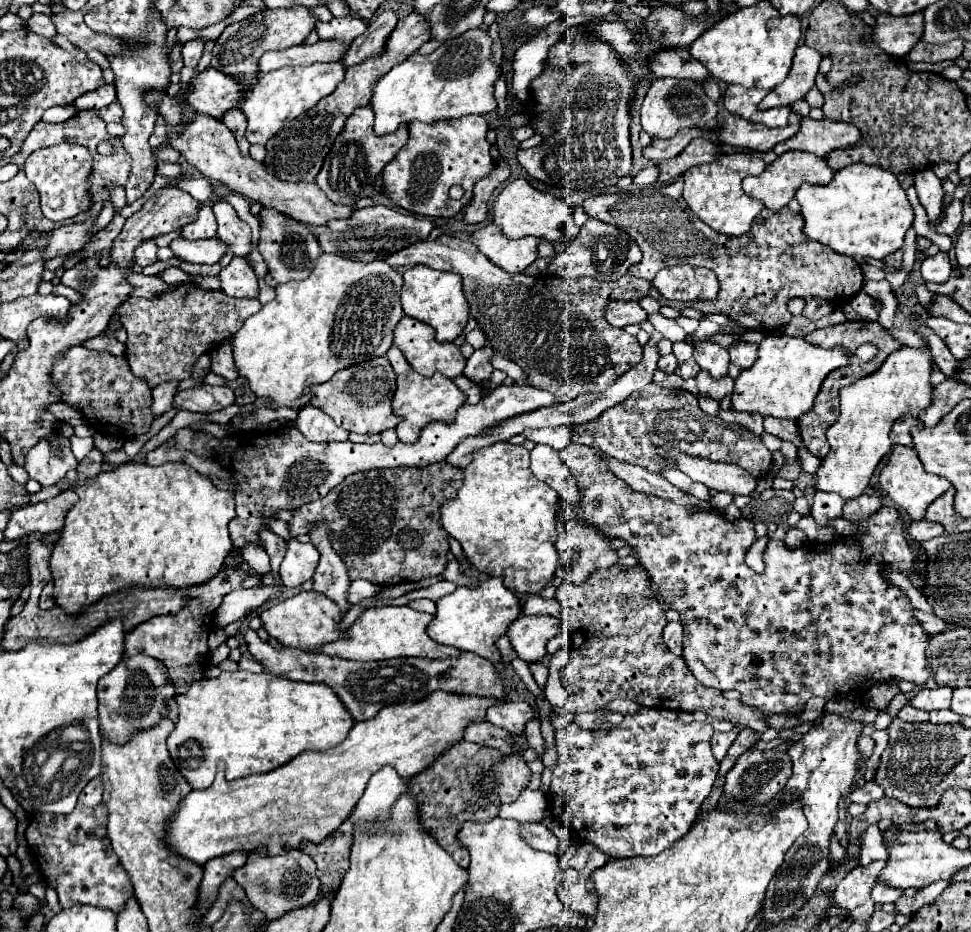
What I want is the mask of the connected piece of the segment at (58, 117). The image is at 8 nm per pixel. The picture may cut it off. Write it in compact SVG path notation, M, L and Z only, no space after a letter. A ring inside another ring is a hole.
M54 106L44 112L42 120L44 122L64 122L74 116L74 106Z

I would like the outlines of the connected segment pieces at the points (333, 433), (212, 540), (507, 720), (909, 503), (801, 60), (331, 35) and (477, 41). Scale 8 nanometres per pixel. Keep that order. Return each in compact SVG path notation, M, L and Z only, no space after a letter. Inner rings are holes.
M304 406L298 412L296 426L312 442L348 440L348 432L344 428L336 426L336 422L326 412L322 412L320 408L314 408L314 406Z
M134 460L124 462L120 466L114 466L114 470L110 470L110 472L100 472L96 478L88 478L84 484L74 488L74 492L80 496L80 500L68 510L66 522L62 528L62 536L56 542L56 546L52 550L52 558L50 558L50 568L52 568L52 576L54 576L54 598L56 598L56 604L62 606L68 614L78 614L84 606L100 600L106 594L118 592L126 586L136 586L136 584L138 586L162 586L162 584L166 584L166 586L176 586L176 588L188 588L194 584L204 584L206 580L214 578L220 572L224 558L232 550L228 522L236 516L234 494L230 490L216 488L210 478L192 470L186 462L166 462L162 466L148 466L146 462L134 462Z
M518 700L500 702L496 706L490 706L486 712L488 722L508 730L510 734L520 734L524 730L526 720L530 718L534 718L532 706L526 702L518 702Z
M898 444L898 446L892 448L892 454L888 456L888 460L886 460L886 464L884 464L882 472L880 472L880 486L890 494L890 498L896 502L896 506L900 510L910 514L912 520L922 520L926 508L940 494L944 494L950 488L950 482L940 478L940 476L924 472L924 468L922 468L922 464L920 464L920 460L916 456L916 448Z
M806 44L798 46L788 78L760 102L760 110L768 110L774 106L790 106L796 100L804 100L810 88L814 88L816 84L820 60L822 56L814 48Z
M348 14L342 18L332 18L330 22L318 22L316 32L320 40L340 40L344 48L352 44L356 36L360 36L366 30L366 22Z
M488 12L482 26L472 28L450 42L444 42L428 56L410 56L384 74L376 82L374 96L370 100L370 106L376 114L374 132L382 136L394 132L402 122L436 122L466 114L488 114L496 110L494 82L500 76L500 66L492 60L494 40L488 36L492 24L494 12Z

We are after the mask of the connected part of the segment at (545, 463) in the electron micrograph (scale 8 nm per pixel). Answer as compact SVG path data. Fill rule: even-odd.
M538 444L530 452L530 468L536 478L554 488L562 504L570 508L580 508L580 490L576 488L576 478L570 468L560 460L560 452L552 446Z

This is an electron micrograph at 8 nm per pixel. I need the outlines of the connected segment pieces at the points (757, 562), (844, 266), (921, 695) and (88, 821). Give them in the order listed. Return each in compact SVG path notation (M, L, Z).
M768 536L758 538L758 540L752 544L752 548L750 548L746 553L746 564L757 573L762 573L764 571L765 565L762 556L764 548L766 548L766 544L768 544L768 542L770 542L770 538L768 538Z
M676 180L674 184L658 184L630 194L600 194L588 198L584 208L588 216L622 228L636 244L640 244L644 256L628 272L648 282L652 282L662 268L676 264L714 270L720 280L718 296L702 302L688 301L688 307L701 312L728 314L732 320L752 316L764 324L766 332L770 332L790 324L792 314L786 304L794 296L806 300L802 312L804 318L818 322L826 314L850 304L850 300L862 290L864 276L856 260L808 240L802 234L804 220L800 212L794 212L788 206L784 206L782 212L764 208L752 222L750 232L734 238L718 234L700 222L684 202L682 188L684 182Z
M940 686L940 688L922 688L912 700L910 704L918 710L944 710L944 708L950 708L950 698L952 698L952 688L948 686Z
M94 778L78 798L76 808L66 814L36 814L26 830L28 846L34 854L46 884L58 892L62 908L74 904L92 904L120 912L124 900L132 892L132 884L116 860L106 836L108 810L102 806L102 782Z

